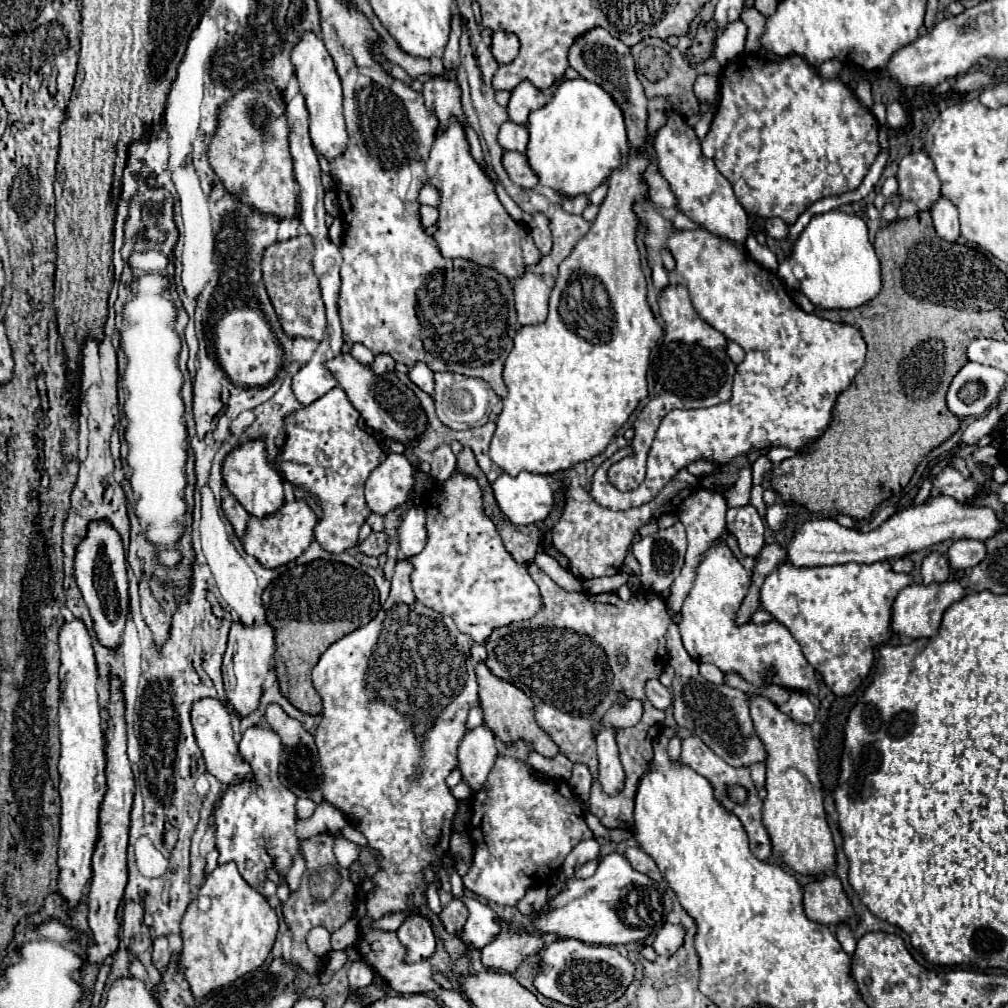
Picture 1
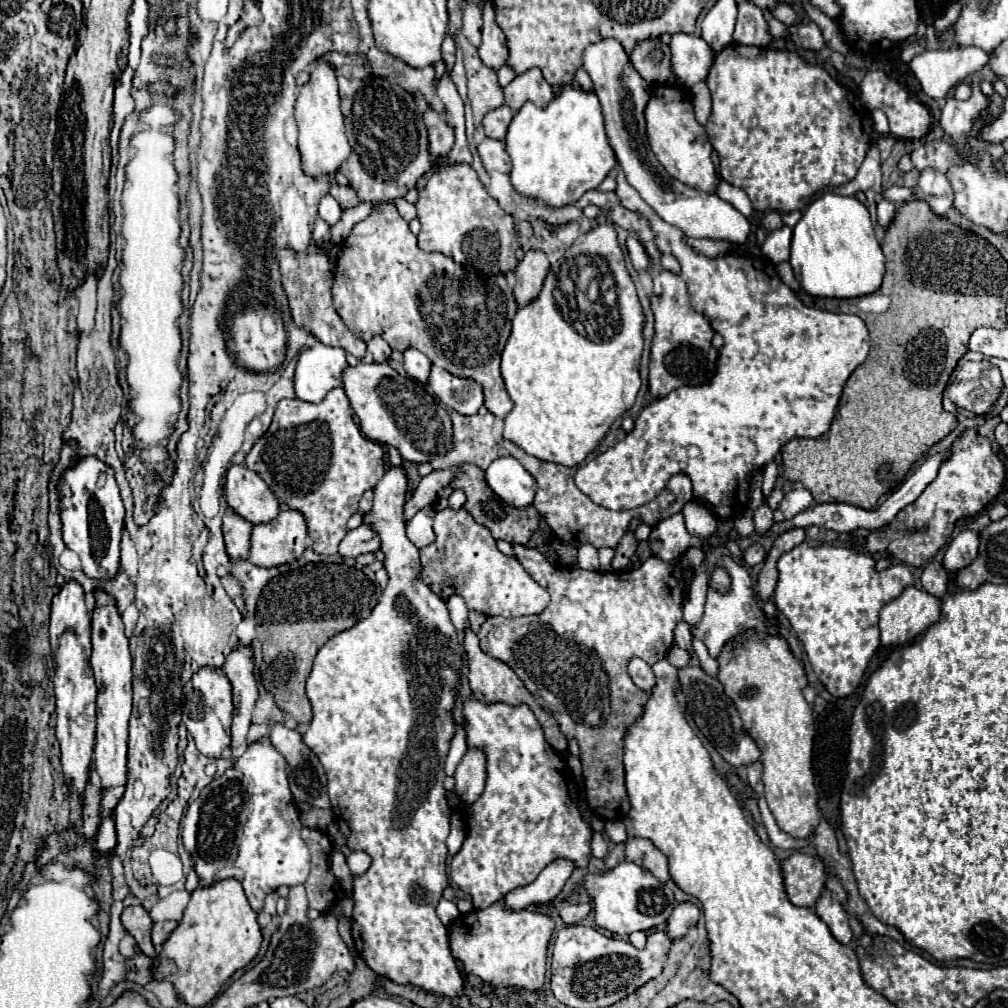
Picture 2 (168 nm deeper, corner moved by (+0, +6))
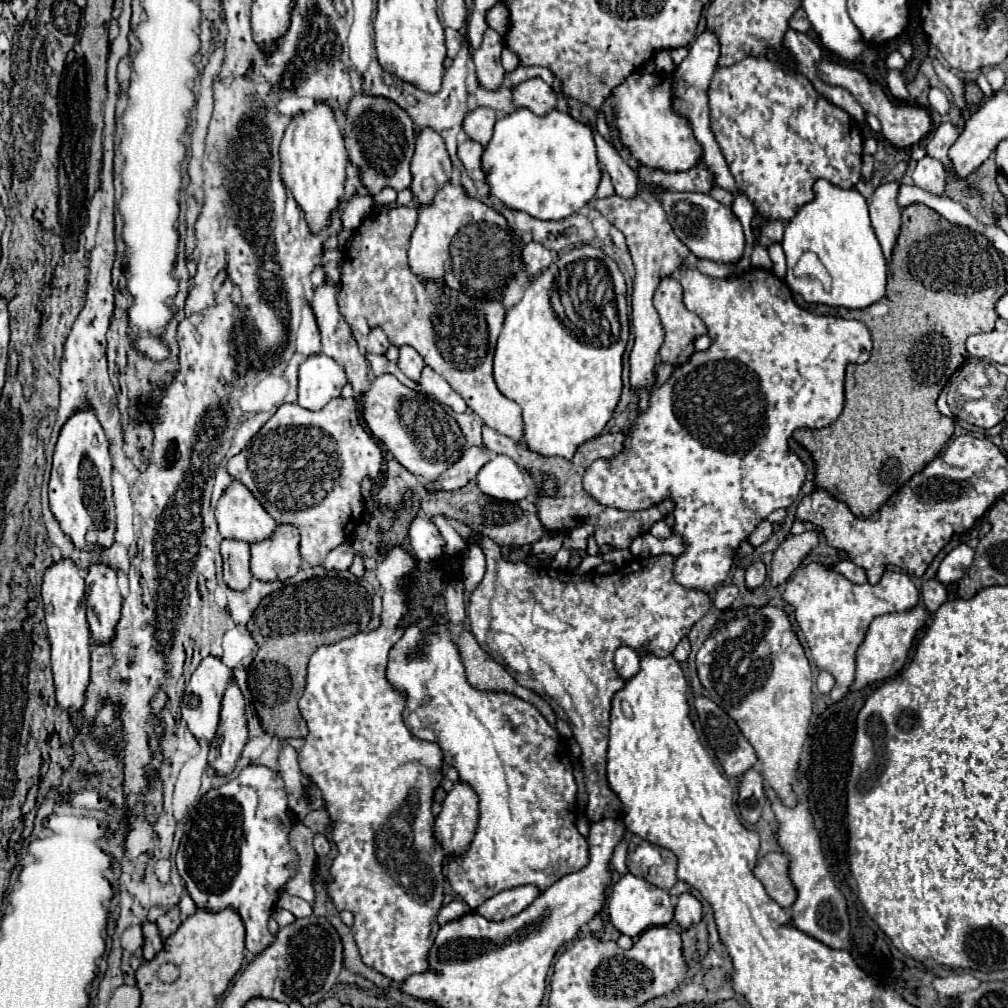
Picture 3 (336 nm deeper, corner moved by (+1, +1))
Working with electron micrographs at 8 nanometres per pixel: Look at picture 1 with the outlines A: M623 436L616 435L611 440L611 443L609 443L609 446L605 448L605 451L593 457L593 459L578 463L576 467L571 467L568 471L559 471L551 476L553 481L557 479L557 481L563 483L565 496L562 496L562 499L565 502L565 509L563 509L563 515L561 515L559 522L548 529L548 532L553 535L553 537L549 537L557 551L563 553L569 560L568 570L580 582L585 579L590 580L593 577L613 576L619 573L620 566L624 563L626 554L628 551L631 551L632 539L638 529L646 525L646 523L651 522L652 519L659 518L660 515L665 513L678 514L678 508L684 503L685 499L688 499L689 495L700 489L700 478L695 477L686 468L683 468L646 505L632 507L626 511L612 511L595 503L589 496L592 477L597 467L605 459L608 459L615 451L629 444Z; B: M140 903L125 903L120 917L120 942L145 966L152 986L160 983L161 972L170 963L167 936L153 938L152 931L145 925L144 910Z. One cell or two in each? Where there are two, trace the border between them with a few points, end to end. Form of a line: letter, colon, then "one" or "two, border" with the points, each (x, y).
A: one
B: two, border (154, 938), (151, 944), (151, 961), (160, 972)

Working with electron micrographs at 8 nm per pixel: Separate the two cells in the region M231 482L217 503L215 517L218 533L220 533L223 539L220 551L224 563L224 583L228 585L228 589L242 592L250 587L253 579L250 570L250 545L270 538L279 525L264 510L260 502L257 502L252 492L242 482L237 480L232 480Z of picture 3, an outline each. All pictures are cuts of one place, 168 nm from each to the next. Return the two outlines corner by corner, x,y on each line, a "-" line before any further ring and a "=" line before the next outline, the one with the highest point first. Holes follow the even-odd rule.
232,480
231,482
216,506
215,517
218,533
220,533
222,539
237,540
250,545
267,540
279,525
264,510
260,502
257,502
252,492
242,482
238,482
237,480
=
223,539
221,542
223,558
223,580
228,589
242,592
250,587
253,576
250,570
250,544
237,540

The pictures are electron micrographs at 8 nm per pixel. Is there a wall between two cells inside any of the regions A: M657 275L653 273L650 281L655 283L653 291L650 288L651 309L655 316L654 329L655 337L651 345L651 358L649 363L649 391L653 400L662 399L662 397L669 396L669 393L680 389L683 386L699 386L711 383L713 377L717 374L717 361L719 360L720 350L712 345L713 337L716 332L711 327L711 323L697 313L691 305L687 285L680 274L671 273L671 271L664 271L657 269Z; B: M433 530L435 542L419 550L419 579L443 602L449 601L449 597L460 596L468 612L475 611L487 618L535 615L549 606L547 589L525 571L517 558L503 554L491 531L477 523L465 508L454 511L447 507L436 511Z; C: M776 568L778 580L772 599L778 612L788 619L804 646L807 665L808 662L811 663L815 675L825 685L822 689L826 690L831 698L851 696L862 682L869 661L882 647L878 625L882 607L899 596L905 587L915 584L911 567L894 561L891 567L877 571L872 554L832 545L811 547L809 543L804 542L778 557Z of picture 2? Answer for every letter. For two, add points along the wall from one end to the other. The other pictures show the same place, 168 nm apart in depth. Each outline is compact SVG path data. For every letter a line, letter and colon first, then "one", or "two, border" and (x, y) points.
A: one
B: one
C: one

